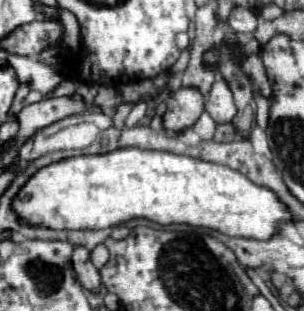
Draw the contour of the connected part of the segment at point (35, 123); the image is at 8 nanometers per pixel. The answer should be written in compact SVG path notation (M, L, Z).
M47 98L37 104L27 104L27 110L19 114L19 122L23 122L23 130L19 130L17 142L23 144L29 136L39 132L41 128L83 110L85 102L75 98Z

